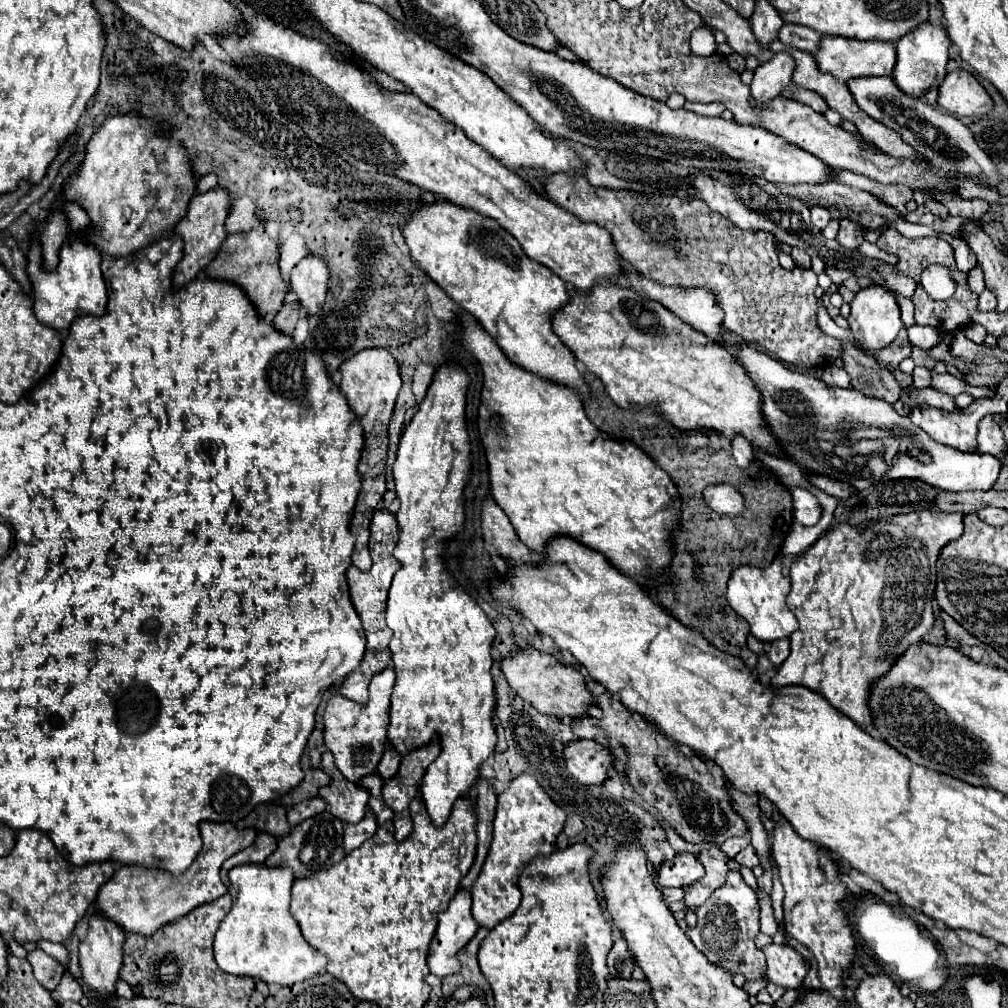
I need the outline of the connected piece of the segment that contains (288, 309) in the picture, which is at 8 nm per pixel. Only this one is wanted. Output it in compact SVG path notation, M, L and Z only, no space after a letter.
M297 302L293 304L285 304L271 320L271 324L281 332L281 334L289 334L293 332L297 320L299 320L299 314L301 314L301 306Z

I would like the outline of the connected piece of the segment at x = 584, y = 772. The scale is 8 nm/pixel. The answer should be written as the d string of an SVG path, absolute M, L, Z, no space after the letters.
M571 740L569 744L565 744L563 758L569 774L581 784L603 784L607 780L607 770L613 766L611 752L593 740Z

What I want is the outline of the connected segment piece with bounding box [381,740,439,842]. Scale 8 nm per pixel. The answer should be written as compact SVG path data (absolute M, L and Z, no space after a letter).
M433 740L433 744L419 748L415 752L409 752L401 760L397 774L383 784L381 798L395 814L393 826L395 826L395 840L397 842L403 842L411 834L409 804L417 796L417 784L419 784L425 768L437 756L439 756L439 744L437 744L437 740Z

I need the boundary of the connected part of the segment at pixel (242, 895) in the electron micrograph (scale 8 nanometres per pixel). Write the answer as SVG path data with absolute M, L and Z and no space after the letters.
M243 864L229 870L229 880L237 884L239 898L223 918L215 934L215 962L227 974L251 976L265 984L291 986L321 974L327 958L315 952L299 932L289 914L293 872L289 868L267 868L263 864Z

